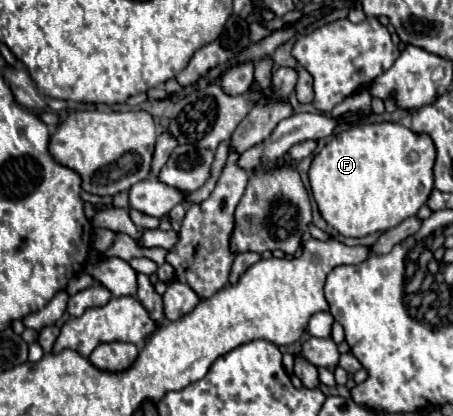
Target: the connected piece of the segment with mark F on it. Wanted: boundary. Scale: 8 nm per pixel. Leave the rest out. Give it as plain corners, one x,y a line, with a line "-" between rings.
360,124
336,134
314,156
308,180
328,226
342,236
364,238
398,226
426,204
432,192
434,158
432,140
416,136
402,124

